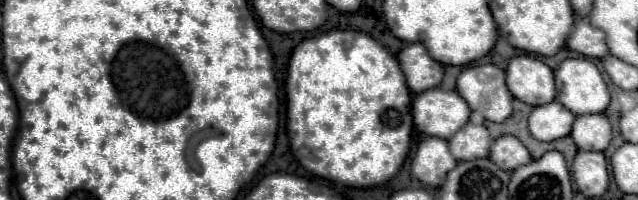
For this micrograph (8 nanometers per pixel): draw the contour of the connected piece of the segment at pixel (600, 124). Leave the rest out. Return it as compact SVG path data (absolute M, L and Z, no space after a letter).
M578 115L570 137L582 151L604 151L612 139L612 129L606 115Z

